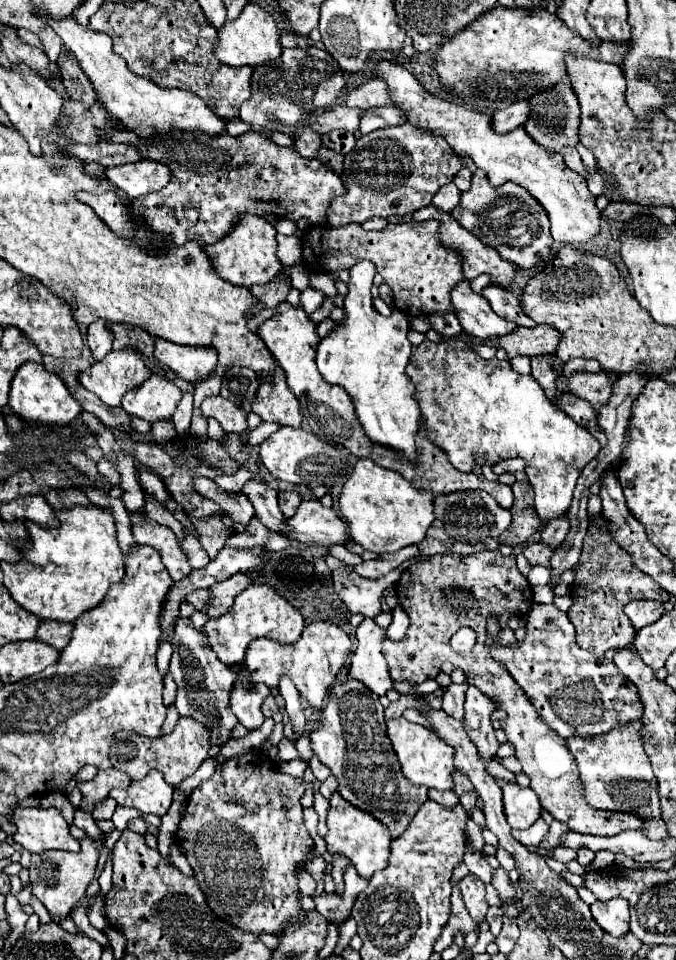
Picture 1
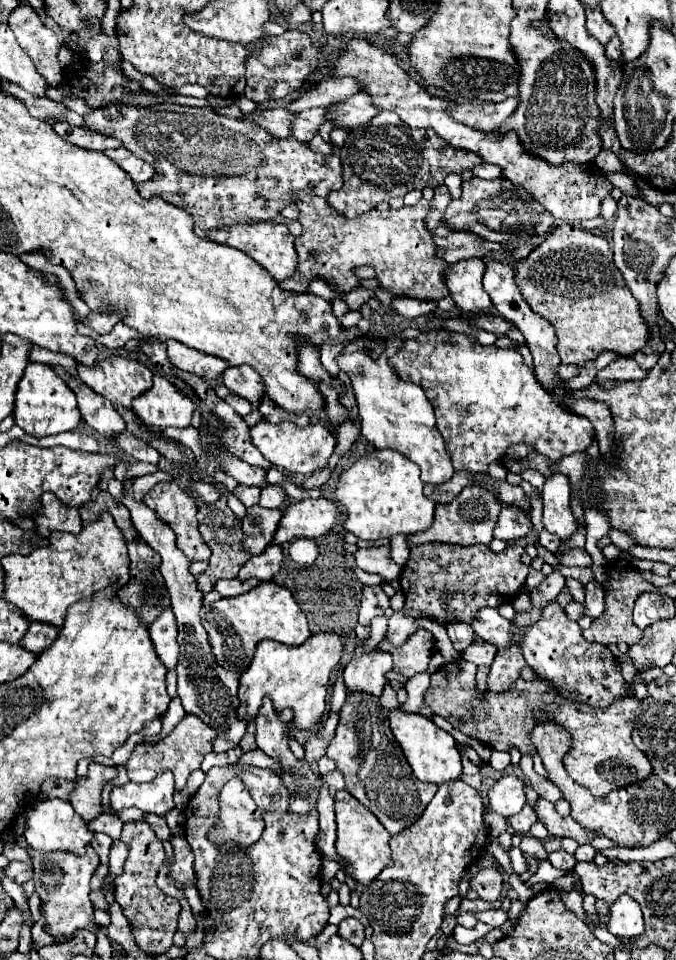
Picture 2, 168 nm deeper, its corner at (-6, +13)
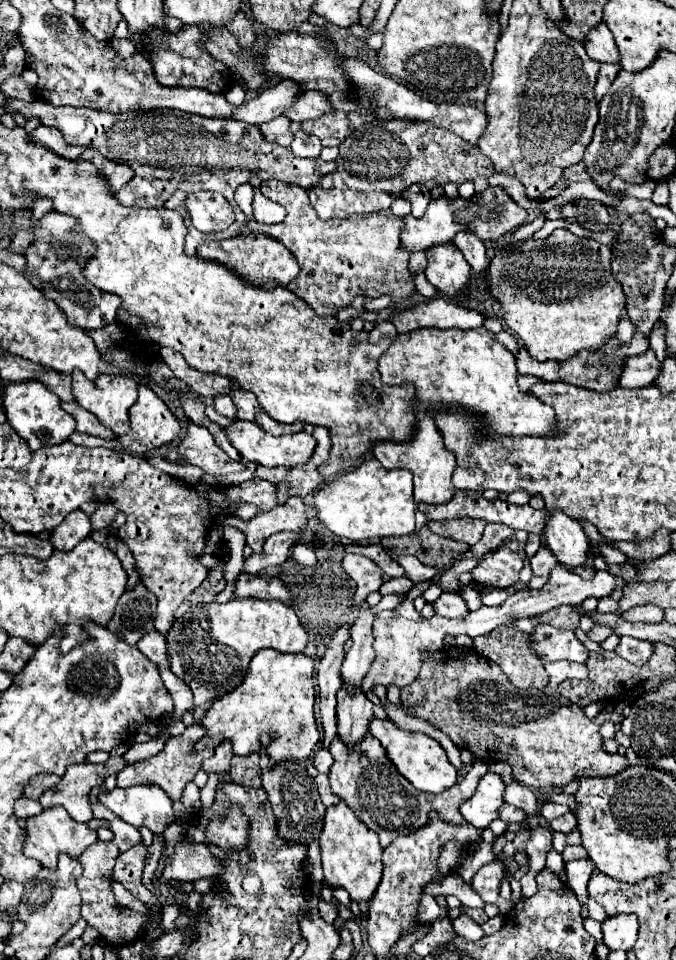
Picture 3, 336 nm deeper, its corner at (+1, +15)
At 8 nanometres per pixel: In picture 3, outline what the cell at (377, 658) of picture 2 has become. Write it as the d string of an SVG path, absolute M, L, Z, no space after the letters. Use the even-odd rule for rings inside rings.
M344 686L340 688L338 706L336 706L338 738L348 748L354 748L364 740L368 732L368 724L374 718L372 708L374 704L366 698L364 692L360 692L360 696L348 696L348 692L344 692Z

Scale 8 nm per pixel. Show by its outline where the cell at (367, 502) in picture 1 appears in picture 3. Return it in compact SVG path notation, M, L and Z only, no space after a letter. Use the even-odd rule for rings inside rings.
M376 458L364 460L358 468L338 476L314 492L318 520L336 536L350 540L370 540L404 536L416 528L416 504L412 500L412 472L386 470Z

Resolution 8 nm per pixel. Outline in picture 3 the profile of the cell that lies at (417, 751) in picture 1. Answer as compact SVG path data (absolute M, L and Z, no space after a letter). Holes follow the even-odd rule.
M374 718L368 726L368 732L380 740L380 744L384 746L388 760L396 766L396 770L420 792L444 792L446 788L450 788L452 784L456 784L458 776L456 776L456 768L448 762L448 756L444 752L444 748L430 736L420 734L420 732L406 732L396 728L390 720L378 720Z

